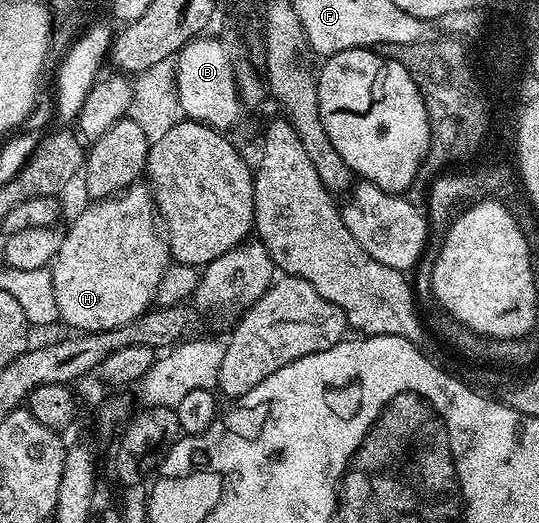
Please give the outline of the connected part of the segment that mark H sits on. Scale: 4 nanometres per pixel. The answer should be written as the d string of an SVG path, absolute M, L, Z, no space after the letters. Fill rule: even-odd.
M137 184L128 187L122 194L117 194L114 198L93 201L92 206L88 206L72 222L72 227L67 227L62 248L58 248L56 259L52 261L50 267L52 279L54 280L54 298L56 300L56 310L59 321L65 322L68 326L73 326L76 332L95 332L97 330L109 330L115 326L125 326L130 324L138 316L142 316L156 301L156 293L164 279L164 273L170 265L170 251L168 249L168 239L162 233L161 223L158 221L158 211L156 206L148 206L148 201L152 199L152 191L147 185Z

